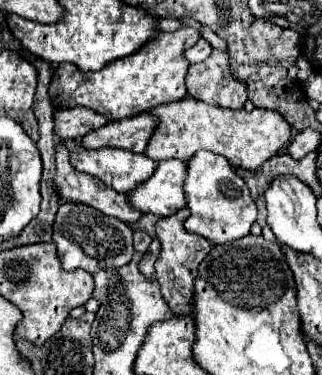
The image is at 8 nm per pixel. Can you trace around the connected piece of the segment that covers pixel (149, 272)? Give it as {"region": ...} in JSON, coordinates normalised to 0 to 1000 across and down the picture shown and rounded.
{"region":[[[475,637],[469,653],[463,653],[463,664],[457,664],[457,675],[450,675],[450,685],[432,701],[432,723],[457,744],[481,744],[481,696],[488,696],[494,675],[500,675],[500,648],[494,648],[494,637]]]}

